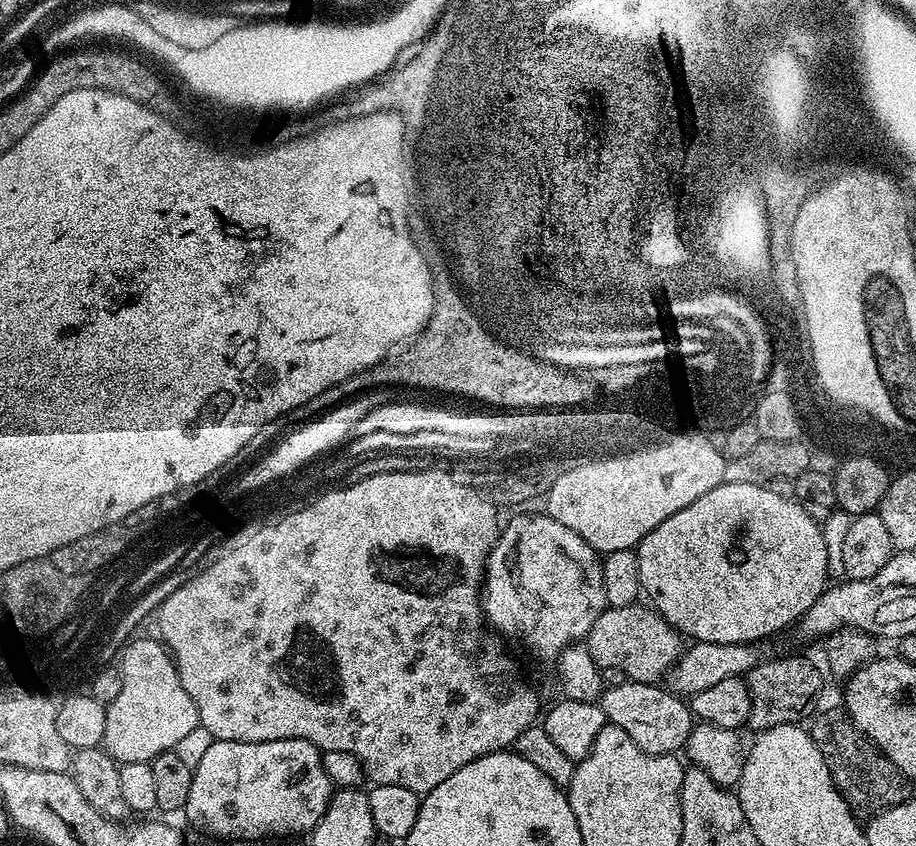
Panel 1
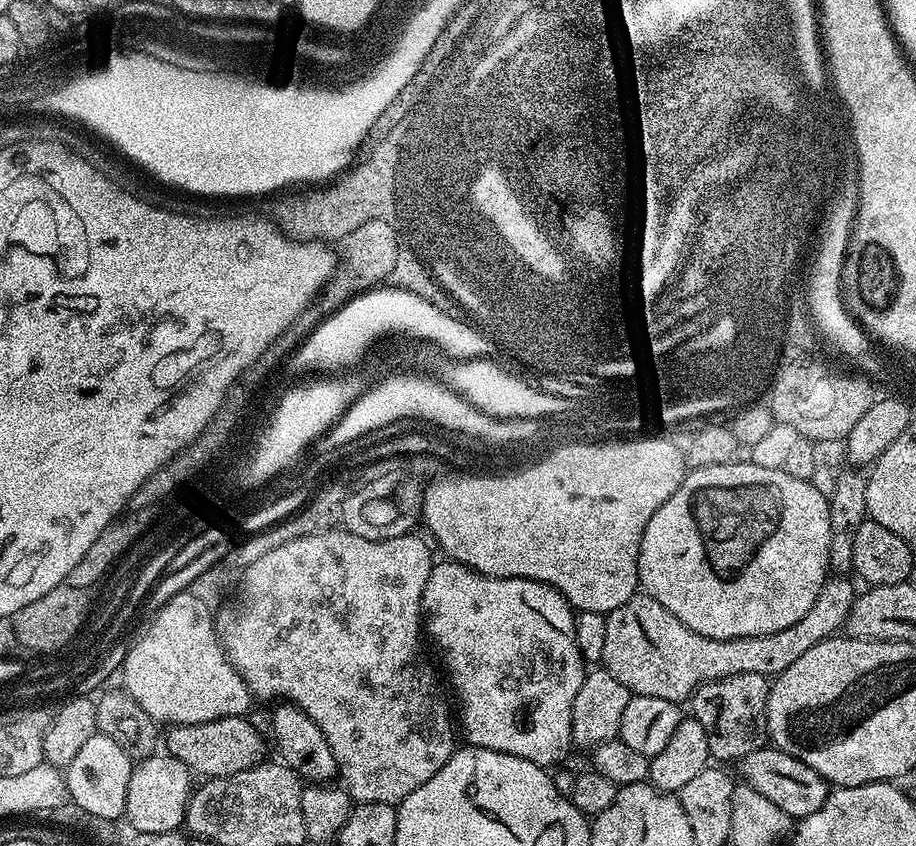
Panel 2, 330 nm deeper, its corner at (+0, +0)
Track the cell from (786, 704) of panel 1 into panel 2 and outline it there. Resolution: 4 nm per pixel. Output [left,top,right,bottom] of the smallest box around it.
[690,674,769,762]

